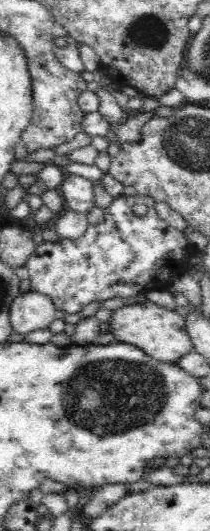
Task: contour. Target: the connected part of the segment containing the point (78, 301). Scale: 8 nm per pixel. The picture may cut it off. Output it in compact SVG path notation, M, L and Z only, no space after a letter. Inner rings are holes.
M147 195L116 197L108 208L104 209L105 219L99 225L90 225L83 239L70 241L59 238L55 243L45 243L36 247L25 263L31 281L30 291L39 292L51 298L57 310L67 313L80 312L93 301L104 301L115 297L138 297L142 300L147 292L168 290L169 279L183 275L183 267L193 255L186 235L169 227L155 211L155 201ZM142 203L147 208L145 215L137 216L133 206Z

